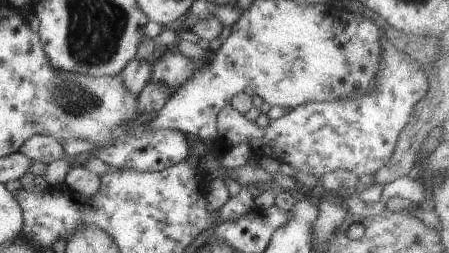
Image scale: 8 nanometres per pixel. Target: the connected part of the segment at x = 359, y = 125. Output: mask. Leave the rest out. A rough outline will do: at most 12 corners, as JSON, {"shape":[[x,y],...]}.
{"shape":[[384,44],[359,99],[266,126],[226,104],[217,139],[317,178],[389,161],[427,77]]}

